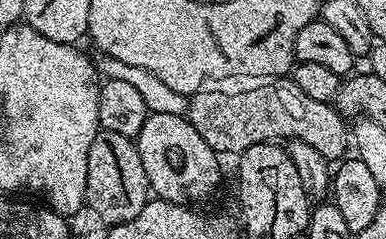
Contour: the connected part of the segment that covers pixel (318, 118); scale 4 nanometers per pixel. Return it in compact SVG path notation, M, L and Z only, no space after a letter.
M267 78L256 84L259 84L256 88L247 88L244 92L200 90L188 99L185 113L187 119L191 121L193 130L197 130L197 134L201 134L201 138L209 142L209 146L216 154L224 154L223 152L242 154L249 146L300 140L309 142L309 146L313 146L313 150L317 150L317 154L321 154L329 162L342 161L348 155L349 124L340 116L338 108L309 98L301 91L301 86L294 84L290 78Z

